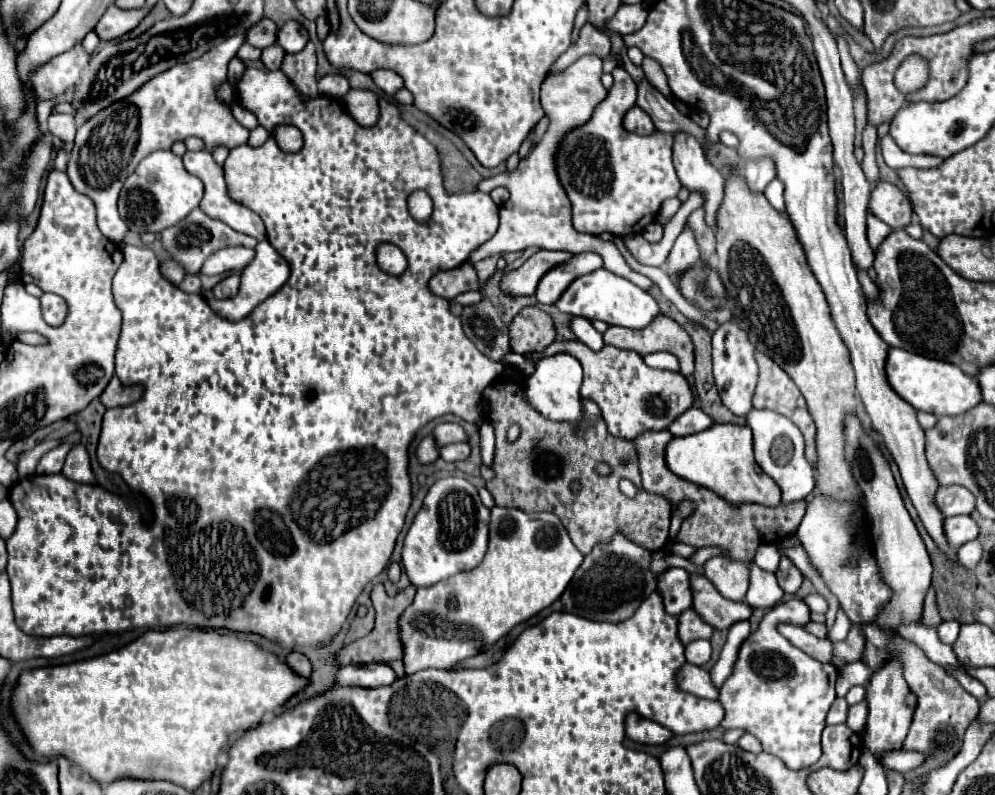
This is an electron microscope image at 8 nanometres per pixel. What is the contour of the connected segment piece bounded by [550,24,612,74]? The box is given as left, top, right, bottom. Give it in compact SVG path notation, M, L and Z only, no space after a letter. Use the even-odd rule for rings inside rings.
M586 24L582 30L580 30L580 38L574 46L570 46L564 54L560 54L556 58L556 62L552 64L550 68L550 74L558 74L558 72L564 72L570 64L574 64L580 56L584 54L596 54L600 58L606 58L610 54L610 38L606 34L602 34L600 30L594 30L594 26Z

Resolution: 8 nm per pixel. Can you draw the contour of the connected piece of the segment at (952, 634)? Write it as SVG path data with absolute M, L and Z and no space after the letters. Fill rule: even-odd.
M942 622L938 626L938 636L942 642L954 644L954 640L958 638L958 630L960 630L960 622Z

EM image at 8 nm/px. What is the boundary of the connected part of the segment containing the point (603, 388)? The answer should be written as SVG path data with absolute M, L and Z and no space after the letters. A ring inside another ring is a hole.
M552 342L540 354L528 354L534 362L540 358L568 352L580 360L583 368L583 382L580 388L582 398L594 400L608 424L608 432L618 438L634 440L638 434L648 430L664 430L680 414L684 414L692 402L692 388L680 372L656 370L644 364L642 356L632 350L620 350L616 346L604 346L600 352L590 350L582 342Z

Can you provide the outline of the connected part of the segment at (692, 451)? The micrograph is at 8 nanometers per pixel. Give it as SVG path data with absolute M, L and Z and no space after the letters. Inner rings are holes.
M714 424L704 432L674 438L666 448L666 462L676 476L706 486L724 500L728 498L732 504L756 502L764 506L778 506L782 500L780 486L768 474L764 474L754 460L752 430L748 426Z

